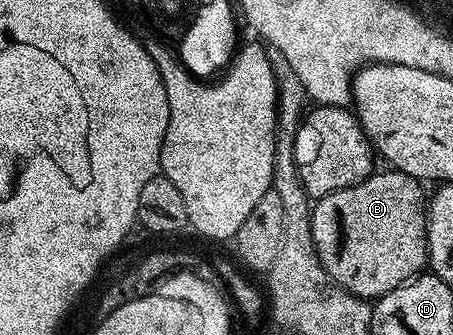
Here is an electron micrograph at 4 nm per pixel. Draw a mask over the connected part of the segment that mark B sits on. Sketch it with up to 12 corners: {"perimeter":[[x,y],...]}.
{"perimeter":[[384,168],[311,207],[329,278],[375,300],[428,266],[420,179]]}

